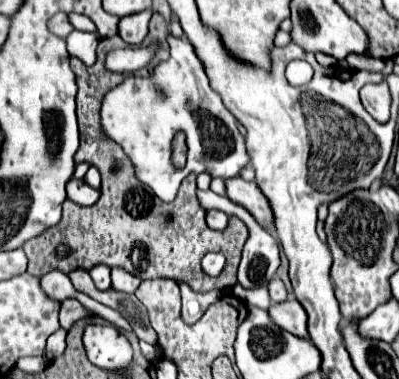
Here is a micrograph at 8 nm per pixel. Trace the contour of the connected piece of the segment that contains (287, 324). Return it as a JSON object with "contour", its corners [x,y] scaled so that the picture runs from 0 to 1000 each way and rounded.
{"contour":[[[719,792],[719,797],[679,807],[674,834],[709,871],[719,871],[749,892],[774,892],[769,828],[764,828],[764,813],[744,792]]]}

